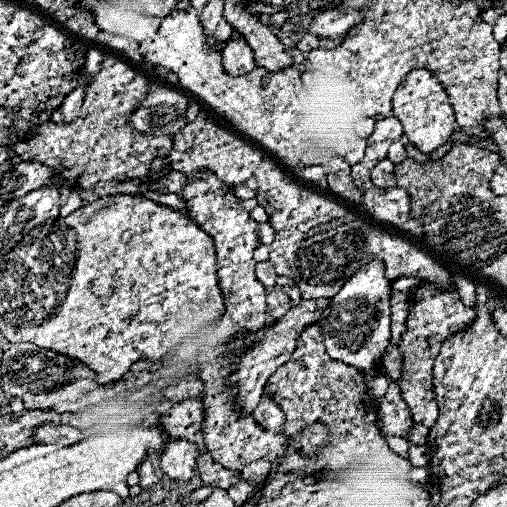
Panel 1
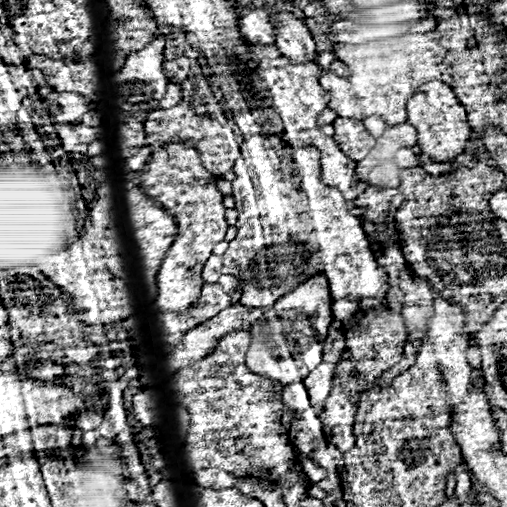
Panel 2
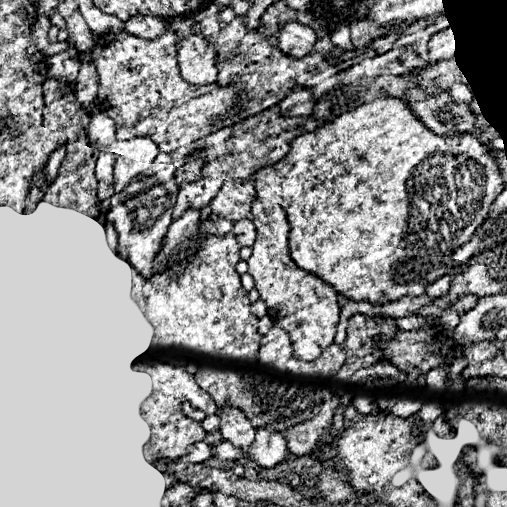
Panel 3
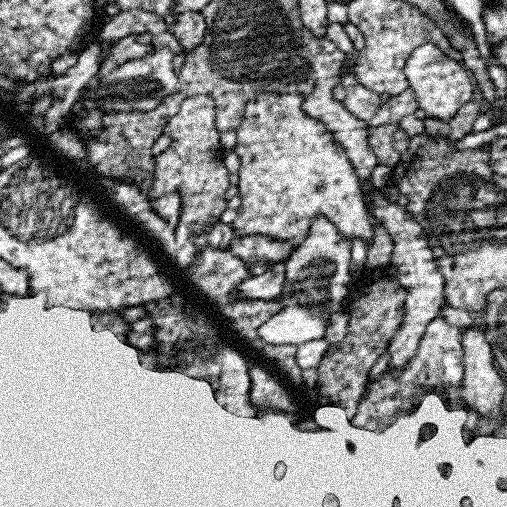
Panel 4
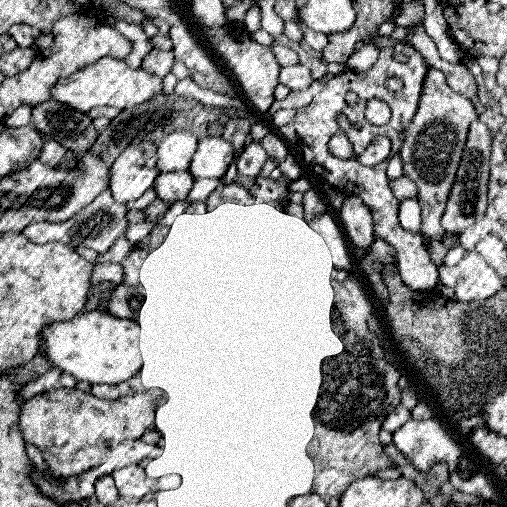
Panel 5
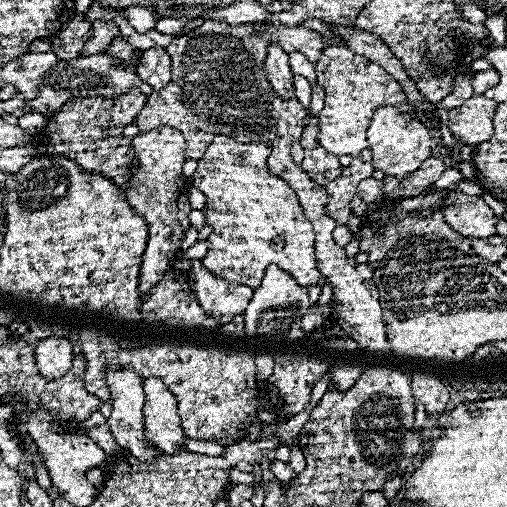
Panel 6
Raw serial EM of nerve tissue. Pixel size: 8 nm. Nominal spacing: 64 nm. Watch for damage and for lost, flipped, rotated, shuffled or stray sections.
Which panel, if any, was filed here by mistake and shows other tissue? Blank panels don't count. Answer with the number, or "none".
5

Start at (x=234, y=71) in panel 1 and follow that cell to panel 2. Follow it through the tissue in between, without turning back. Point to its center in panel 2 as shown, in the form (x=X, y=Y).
(x=258, y=29)

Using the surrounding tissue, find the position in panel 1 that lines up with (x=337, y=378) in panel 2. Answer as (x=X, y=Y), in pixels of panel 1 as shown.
(x=409, y=350)

